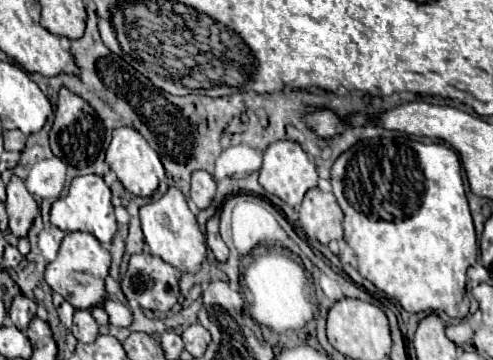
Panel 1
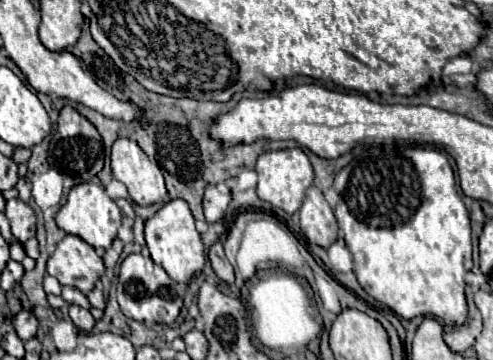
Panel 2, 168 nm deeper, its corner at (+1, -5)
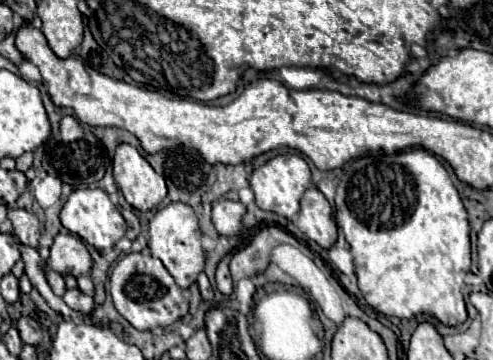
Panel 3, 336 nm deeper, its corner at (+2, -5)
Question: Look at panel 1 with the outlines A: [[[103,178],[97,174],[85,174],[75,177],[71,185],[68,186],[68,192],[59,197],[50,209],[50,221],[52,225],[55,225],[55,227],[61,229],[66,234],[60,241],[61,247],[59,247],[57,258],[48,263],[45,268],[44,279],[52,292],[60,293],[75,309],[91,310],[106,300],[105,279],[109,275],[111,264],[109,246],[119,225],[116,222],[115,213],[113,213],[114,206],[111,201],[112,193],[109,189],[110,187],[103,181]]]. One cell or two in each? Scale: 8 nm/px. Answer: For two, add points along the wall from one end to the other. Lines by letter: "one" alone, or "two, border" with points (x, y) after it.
A: two, border (66, 234), (74, 230), (90, 232), (108, 247)

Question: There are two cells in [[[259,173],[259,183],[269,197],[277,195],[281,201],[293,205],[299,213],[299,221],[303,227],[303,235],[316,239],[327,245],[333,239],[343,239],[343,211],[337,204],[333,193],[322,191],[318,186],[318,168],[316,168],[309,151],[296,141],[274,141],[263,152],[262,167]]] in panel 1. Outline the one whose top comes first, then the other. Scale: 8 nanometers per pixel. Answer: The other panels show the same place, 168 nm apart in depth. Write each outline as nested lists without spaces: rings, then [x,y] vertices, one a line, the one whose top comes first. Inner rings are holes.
[[[282,140],[271,143],[263,152],[262,167],[258,173],[259,183],[269,197],[273,198],[273,195],[277,195],[281,201],[293,205],[293,210],[300,208],[309,189],[318,186],[318,168],[309,151],[296,141]]]
[[[319,187],[309,189],[296,213],[299,213],[303,227],[301,233],[308,238],[316,239],[323,245],[333,239],[343,239],[344,215],[333,193],[322,191]]]

